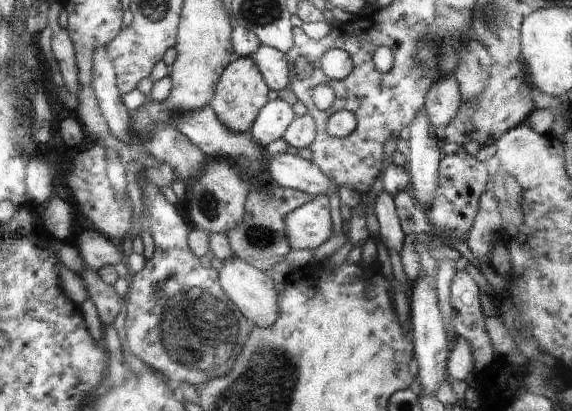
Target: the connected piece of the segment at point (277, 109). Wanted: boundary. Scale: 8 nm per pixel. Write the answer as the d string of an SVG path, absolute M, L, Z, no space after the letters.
M280 98L268 101L252 124L252 139L265 148L269 143L282 138L294 119L296 115L287 101Z

